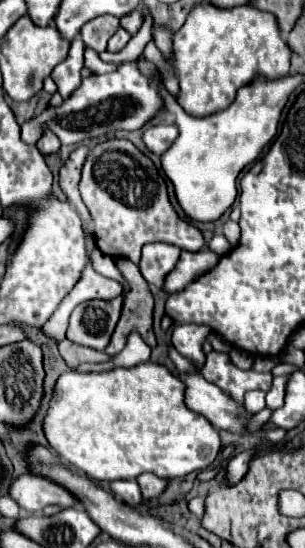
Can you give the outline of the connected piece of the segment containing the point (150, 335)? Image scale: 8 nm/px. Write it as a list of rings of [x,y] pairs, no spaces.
[[[120,261],[118,269],[128,279],[130,291],[124,297],[122,315],[120,315],[120,321],[112,335],[112,343],[104,351],[108,351],[108,355],[118,355],[124,349],[126,337],[130,331],[138,331],[150,347],[156,347],[156,337],[152,331],[154,299],[148,289],[148,283],[144,281],[138,265],[132,261]]]

